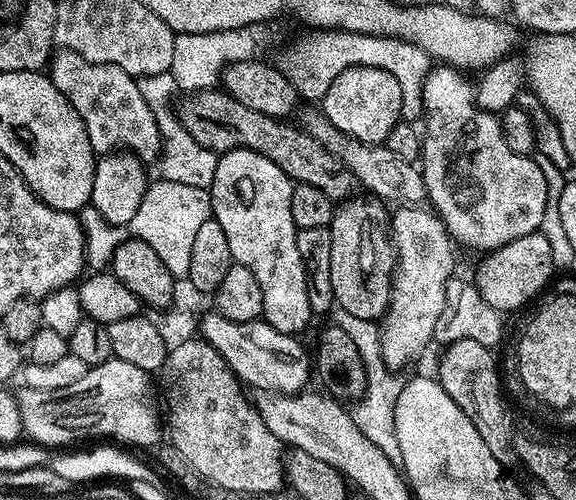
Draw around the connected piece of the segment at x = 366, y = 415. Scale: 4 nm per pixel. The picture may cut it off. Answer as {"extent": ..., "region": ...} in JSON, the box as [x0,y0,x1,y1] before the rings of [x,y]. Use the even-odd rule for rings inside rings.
{"extent":[338,312,404,448],"region":[[[339,312],[338,323],[342,324],[345,334],[353,338],[354,345],[363,359],[363,371],[365,373],[365,387],[361,395],[354,401],[355,409],[350,409],[350,416],[355,420],[357,430],[373,442],[373,446],[380,448],[383,442],[391,442],[391,432],[395,428],[395,403],[399,392],[404,386],[402,379],[398,380],[396,373],[387,367],[381,354],[381,342],[379,341],[379,326],[376,321],[365,318],[353,318],[353,314]]]}

